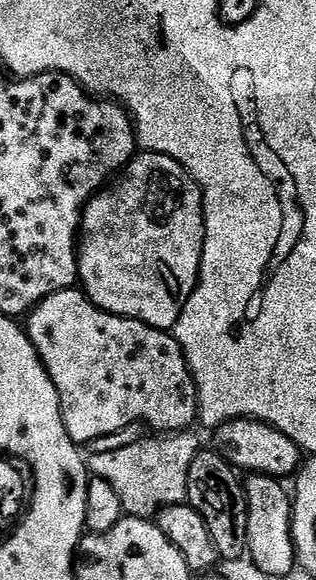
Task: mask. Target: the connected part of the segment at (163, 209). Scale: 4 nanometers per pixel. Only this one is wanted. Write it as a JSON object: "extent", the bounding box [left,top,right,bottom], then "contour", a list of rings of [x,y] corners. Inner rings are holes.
{"extent":[76,151,204,329],"contour":[[[141,151],[133,156],[132,161],[111,181],[110,186],[105,186],[88,201],[82,213],[82,235],[78,240],[78,255],[76,265],[80,271],[78,277],[79,287],[98,307],[115,316],[125,316],[131,320],[141,320],[151,328],[175,329],[178,318],[200,280],[200,263],[204,253],[204,195],[200,192],[196,180],[178,160],[166,154]]]}

